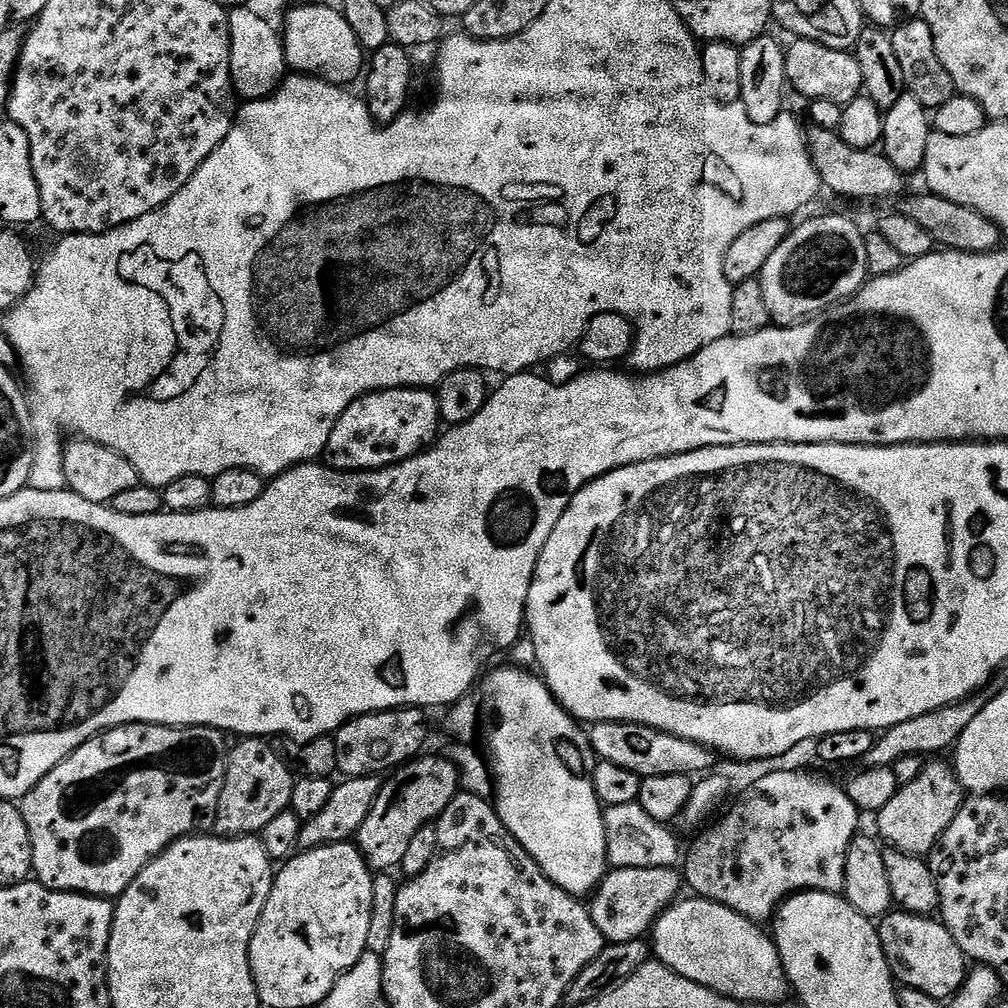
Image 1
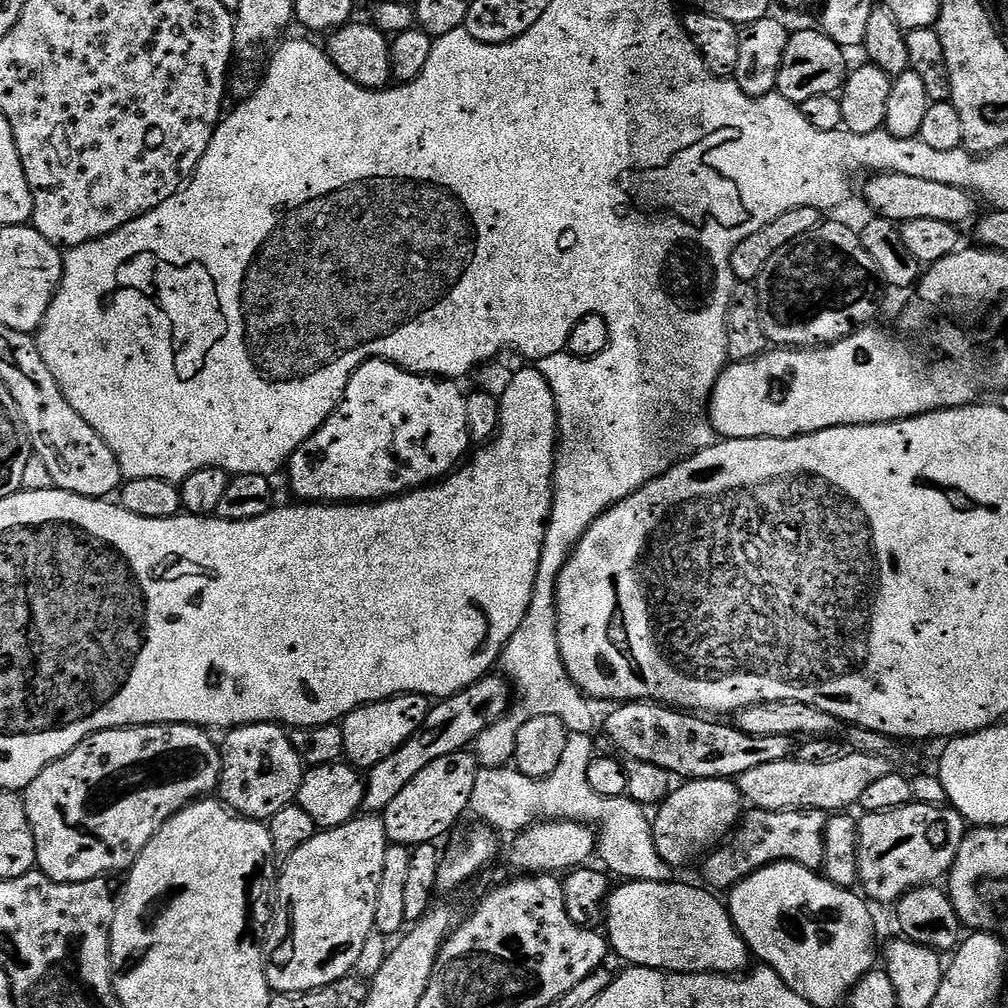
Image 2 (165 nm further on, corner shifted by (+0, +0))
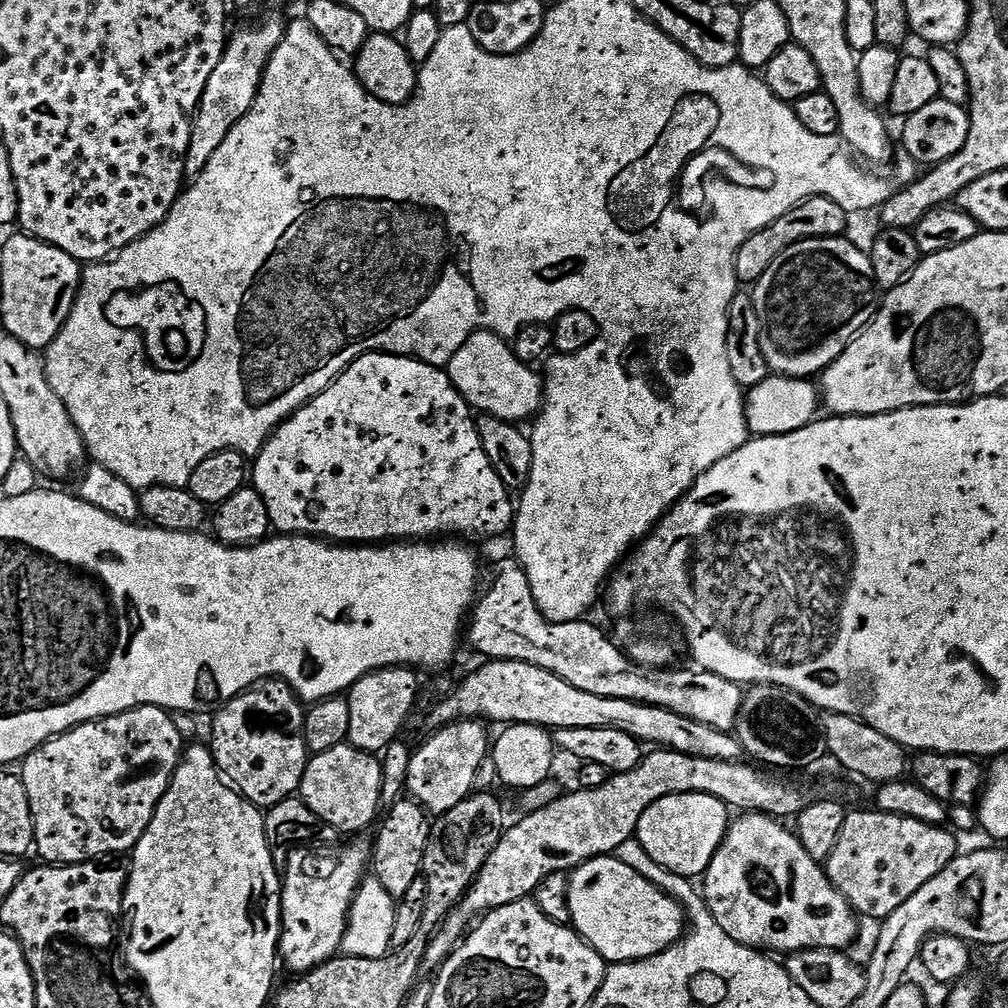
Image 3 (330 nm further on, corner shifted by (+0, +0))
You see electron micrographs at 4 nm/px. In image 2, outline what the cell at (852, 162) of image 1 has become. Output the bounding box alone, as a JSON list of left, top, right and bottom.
[864,172,977,226]

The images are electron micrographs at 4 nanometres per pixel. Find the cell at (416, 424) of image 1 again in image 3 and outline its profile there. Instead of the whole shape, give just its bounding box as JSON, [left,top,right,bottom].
[250,352,514,546]

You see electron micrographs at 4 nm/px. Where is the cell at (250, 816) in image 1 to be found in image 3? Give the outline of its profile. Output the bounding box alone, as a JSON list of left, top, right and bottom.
[210,680,310,810]

